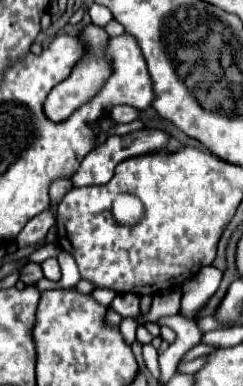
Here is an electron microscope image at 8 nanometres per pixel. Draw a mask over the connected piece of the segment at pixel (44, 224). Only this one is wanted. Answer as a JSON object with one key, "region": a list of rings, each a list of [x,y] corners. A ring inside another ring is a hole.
{"region":[[[45,209],[43,213],[39,213],[37,217],[33,217],[25,227],[23,231],[17,235],[17,245],[19,247],[27,247],[27,245],[33,245],[37,243],[39,239],[43,239],[47,235],[47,231],[55,225],[55,213],[49,209]]]}

